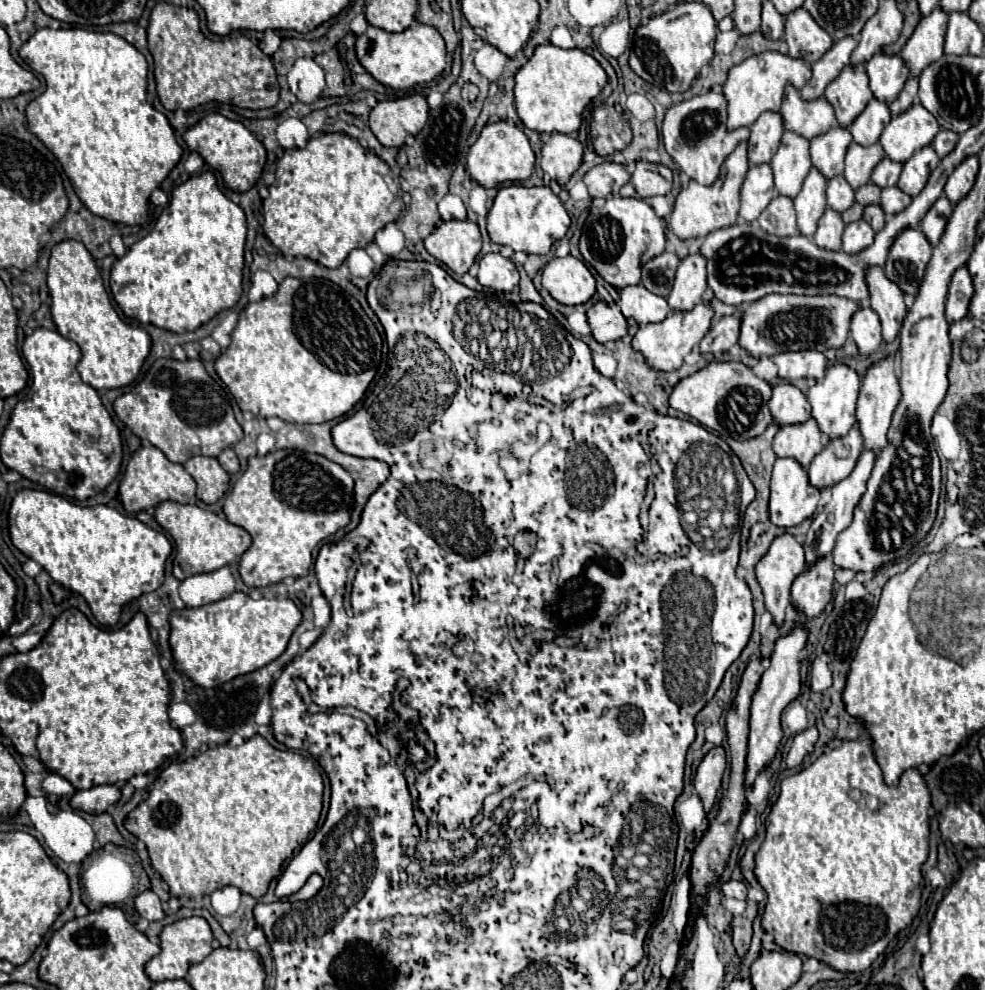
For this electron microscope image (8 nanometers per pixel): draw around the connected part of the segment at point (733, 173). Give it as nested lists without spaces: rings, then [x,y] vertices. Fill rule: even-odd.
[[[742,141],[742,145],[738,145],[738,149],[734,149],[734,153],[730,153],[730,157],[726,157],[726,161],[722,163],[722,173],[718,175],[718,181],[714,181],[714,185],[698,185],[698,181],[688,181],[688,185],[680,189],[674,203],[670,229],[680,239],[690,239],[734,225],[740,209],[740,187],[748,167],[750,165],[746,161],[746,141]]]

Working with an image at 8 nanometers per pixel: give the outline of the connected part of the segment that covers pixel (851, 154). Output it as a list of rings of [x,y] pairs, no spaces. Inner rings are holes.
[[[878,141],[874,145],[858,145],[852,143],[848,147],[846,153],[846,169],[844,169],[844,177],[846,181],[858,189],[862,185],[866,185],[870,181],[870,173],[876,167],[876,163],[884,157],[882,153],[882,145],[878,145]]]

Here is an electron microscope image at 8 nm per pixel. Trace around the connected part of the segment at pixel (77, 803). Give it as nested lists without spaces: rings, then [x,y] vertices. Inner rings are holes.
[[[96,785],[86,791],[76,791],[74,797],[70,799],[70,805],[72,809],[100,815],[118,799],[120,799],[120,789],[116,785]]]

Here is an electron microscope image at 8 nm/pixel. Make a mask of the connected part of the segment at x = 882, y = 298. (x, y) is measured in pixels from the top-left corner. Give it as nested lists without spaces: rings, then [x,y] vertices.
[[[870,265],[870,269],[866,269],[866,285],[870,291],[870,307],[878,313],[882,323],[882,337],[884,341],[892,341],[906,313],[904,293],[886,277],[880,265]]]

